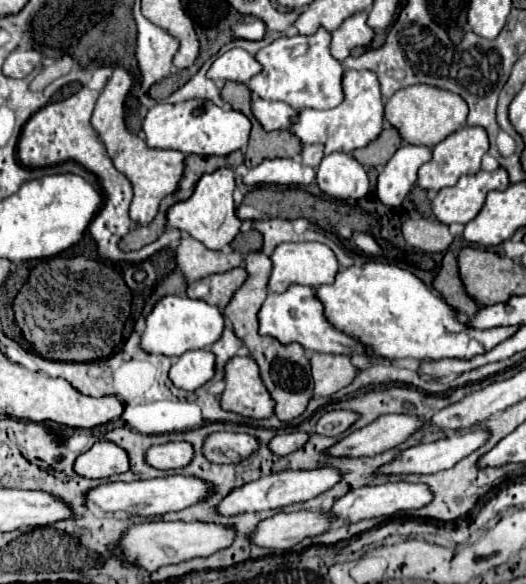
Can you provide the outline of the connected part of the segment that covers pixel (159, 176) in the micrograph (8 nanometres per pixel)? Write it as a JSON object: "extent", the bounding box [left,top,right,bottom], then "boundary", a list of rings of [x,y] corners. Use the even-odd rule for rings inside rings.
{"extent":[90,66,186,224],"boundary":[[[122,66],[114,68],[114,74],[106,82],[106,86],[104,86],[104,90],[102,90],[102,94],[96,102],[96,108],[94,108],[90,122],[92,122],[94,130],[98,132],[100,140],[104,142],[108,156],[112,158],[114,166],[124,176],[128,176],[128,180],[132,182],[134,200],[130,204],[130,218],[136,224],[148,224],[148,222],[154,220],[162,198],[172,194],[178,188],[178,182],[182,178],[184,164],[186,164],[186,154],[180,152],[180,150],[150,148],[150,146],[146,146],[144,138],[128,132],[126,122],[124,122],[124,104],[126,104],[126,96],[130,92],[130,88],[134,86],[134,80],[136,78],[126,68],[122,68]]]}

